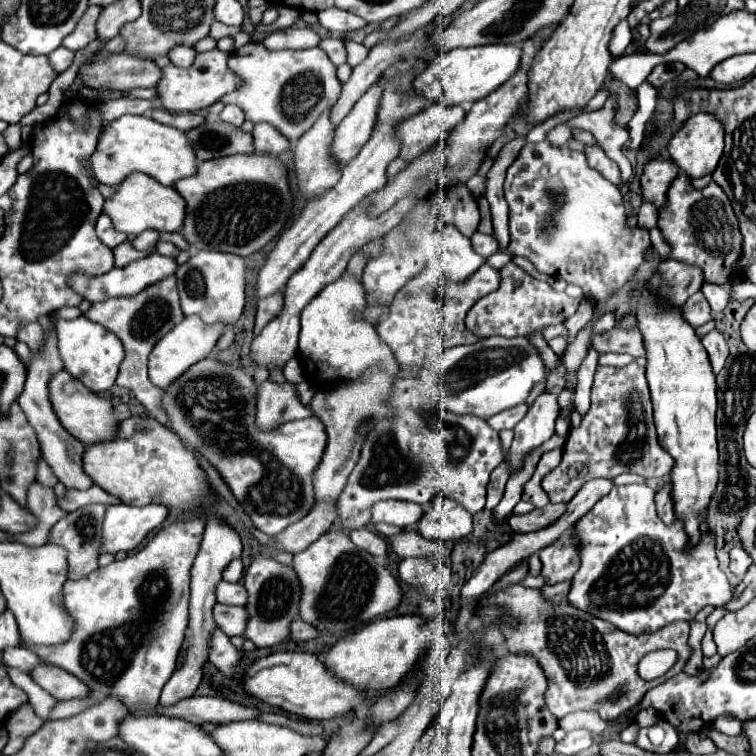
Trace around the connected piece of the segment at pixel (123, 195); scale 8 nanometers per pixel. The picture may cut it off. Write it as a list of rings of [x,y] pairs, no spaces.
[[[131,173],[117,185],[115,193],[105,199],[103,211],[111,217],[115,229],[127,235],[139,235],[145,229],[155,231],[179,231],[185,217],[185,201],[173,187],[163,187],[159,181],[155,181],[149,175],[143,173]]]

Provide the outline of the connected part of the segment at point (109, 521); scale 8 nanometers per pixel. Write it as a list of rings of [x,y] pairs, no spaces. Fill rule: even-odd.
[[[109,505],[103,521],[103,553],[135,549],[149,531],[165,521],[167,513],[165,505]]]

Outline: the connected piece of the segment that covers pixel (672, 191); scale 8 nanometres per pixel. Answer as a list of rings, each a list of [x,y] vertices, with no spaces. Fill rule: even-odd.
[[[679,173],[669,185],[665,205],[659,211],[657,227],[663,235],[663,241],[671,247],[669,259],[675,257],[675,261],[683,261],[687,265],[699,265],[699,269],[703,269],[703,283],[717,283],[723,267],[731,273],[739,273],[743,235],[739,233],[739,221],[733,213],[731,201],[717,183],[697,191],[689,185],[689,179]]]

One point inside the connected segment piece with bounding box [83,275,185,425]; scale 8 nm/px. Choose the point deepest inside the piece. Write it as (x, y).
(139, 322)

